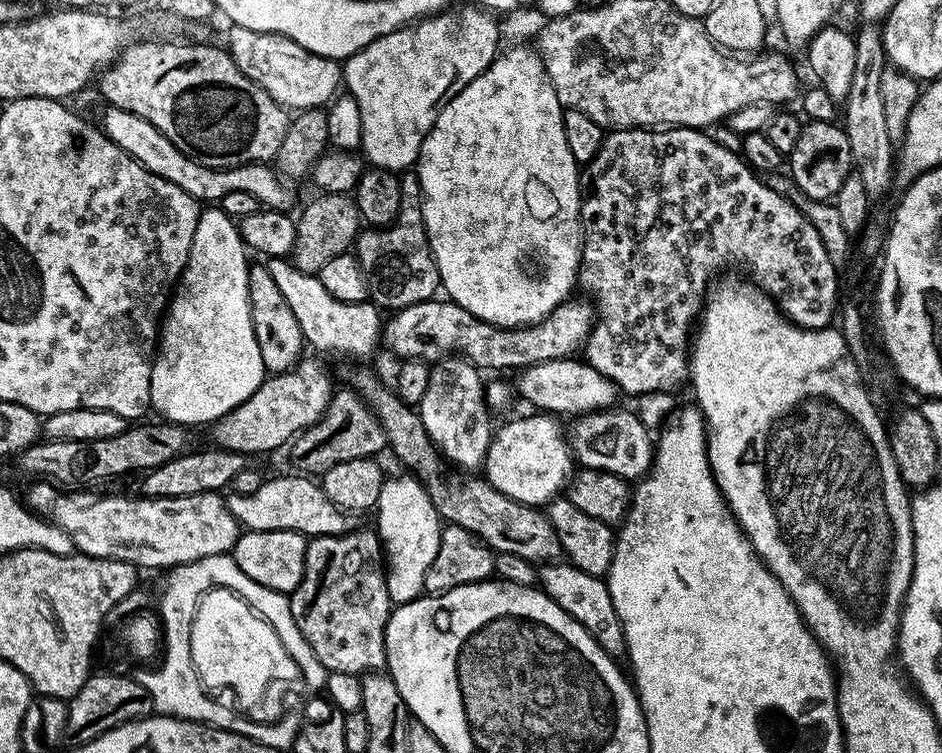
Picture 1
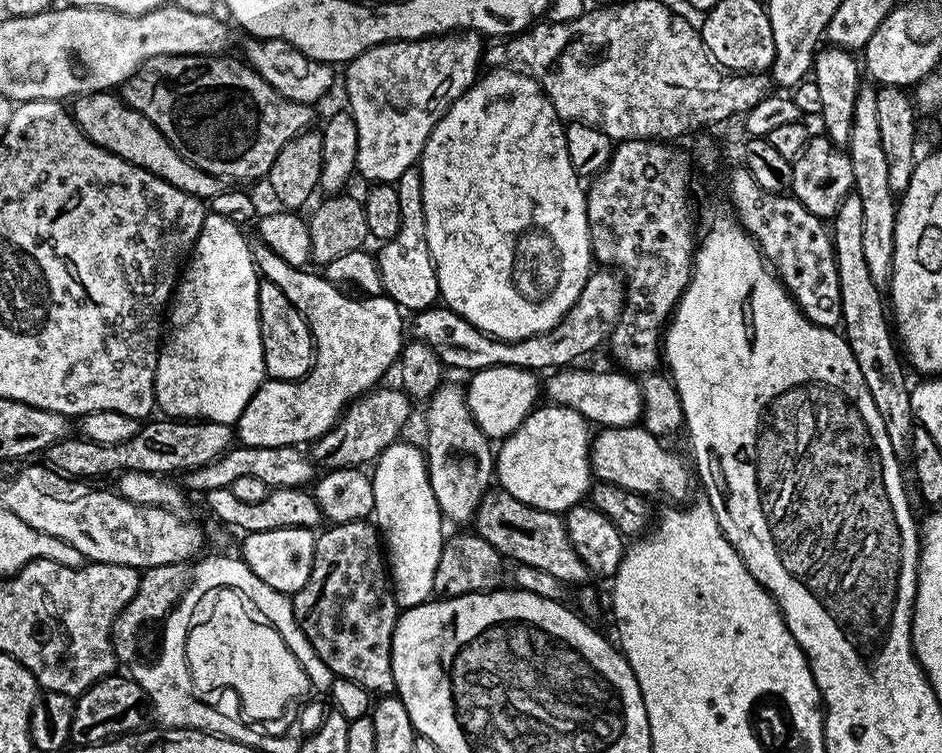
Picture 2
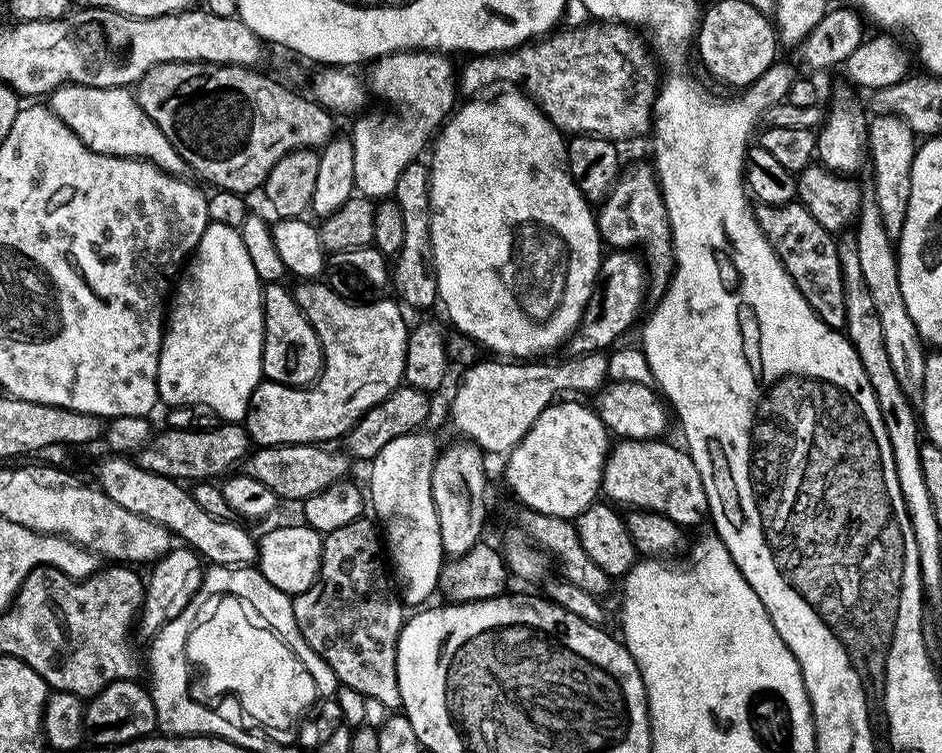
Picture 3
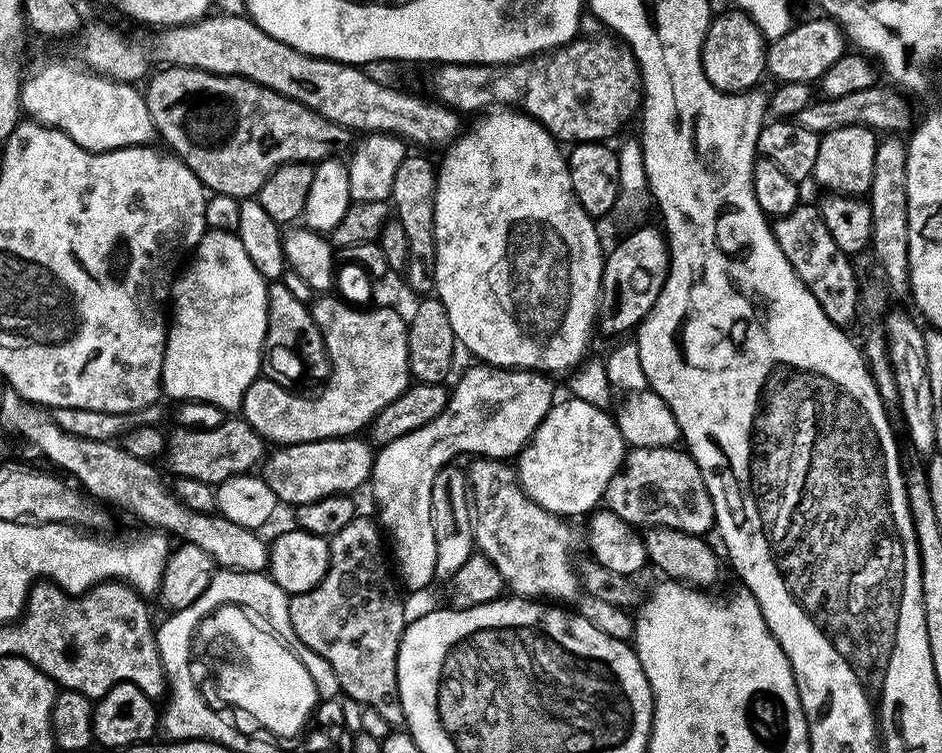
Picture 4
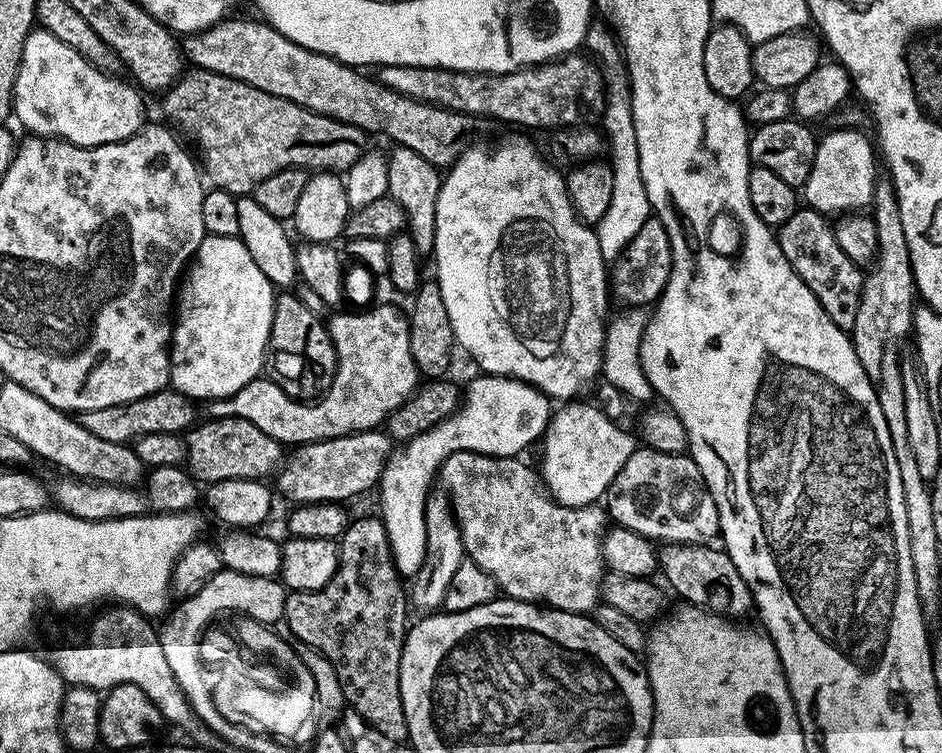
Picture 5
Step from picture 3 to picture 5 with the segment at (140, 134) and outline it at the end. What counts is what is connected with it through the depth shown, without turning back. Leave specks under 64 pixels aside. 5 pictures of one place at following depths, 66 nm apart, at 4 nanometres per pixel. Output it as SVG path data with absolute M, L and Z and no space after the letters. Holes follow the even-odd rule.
M37 27L28 33L20 55L20 69L12 91L14 116L28 127L29 133L69 140L79 148L117 144L120 140L129 140L146 124L144 100L139 96L141 93L131 83L128 85L124 82L123 79L99 72L93 64L86 62L86 58L82 58L82 54L78 54L78 50L66 46L66 42L54 38L54 34L50 34L45 28Z

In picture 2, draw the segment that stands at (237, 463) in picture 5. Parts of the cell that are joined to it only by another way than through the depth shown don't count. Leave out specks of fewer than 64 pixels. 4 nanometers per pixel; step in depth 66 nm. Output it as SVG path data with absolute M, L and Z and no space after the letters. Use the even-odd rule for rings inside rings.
M157 418L141 423L138 434L114 446L102 446L83 438L69 438L51 444L46 457L64 476L72 480L96 480L99 476L112 476L122 472L154 472L157 474L183 474L198 466L206 466L227 452L234 444L234 428L213 420L192 418Z

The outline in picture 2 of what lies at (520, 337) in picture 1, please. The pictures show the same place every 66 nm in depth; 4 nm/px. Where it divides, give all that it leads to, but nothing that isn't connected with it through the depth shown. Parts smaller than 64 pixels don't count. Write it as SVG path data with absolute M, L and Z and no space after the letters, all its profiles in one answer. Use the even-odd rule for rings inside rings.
M593 271L588 277L582 294L578 294L578 302L574 302L574 306L570 306L570 310L564 315L562 322L558 322L558 326L554 326L548 332L543 332L530 338L522 338L521 340L499 340L493 336L488 336L470 322L466 322L466 318L462 318L457 312L450 310L447 306L433 306L415 313L411 317L412 320L410 320L410 332L415 339L431 346L434 354L438 354L440 361L449 369L461 368L462 371L466 372L465 374L473 374L486 370L488 367L508 366L525 368L528 372L540 374L543 373L543 368L559 370L583 361L580 359L587 352L594 351L603 340L605 343L611 337L614 326L620 321L620 315L624 312L625 287L623 279L615 271Z

